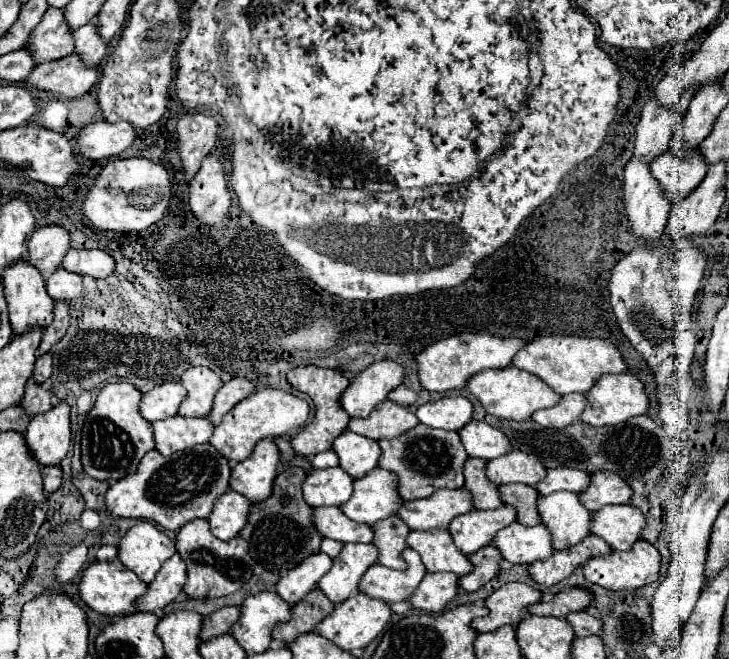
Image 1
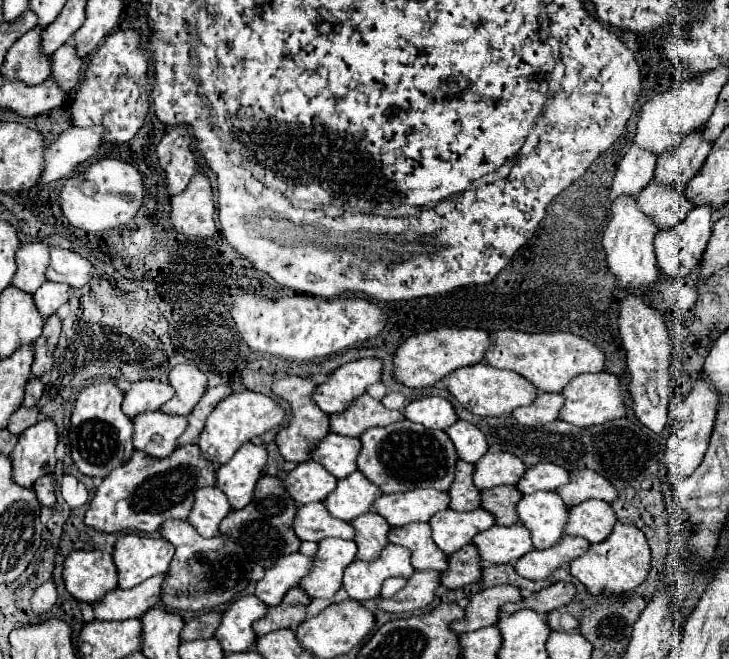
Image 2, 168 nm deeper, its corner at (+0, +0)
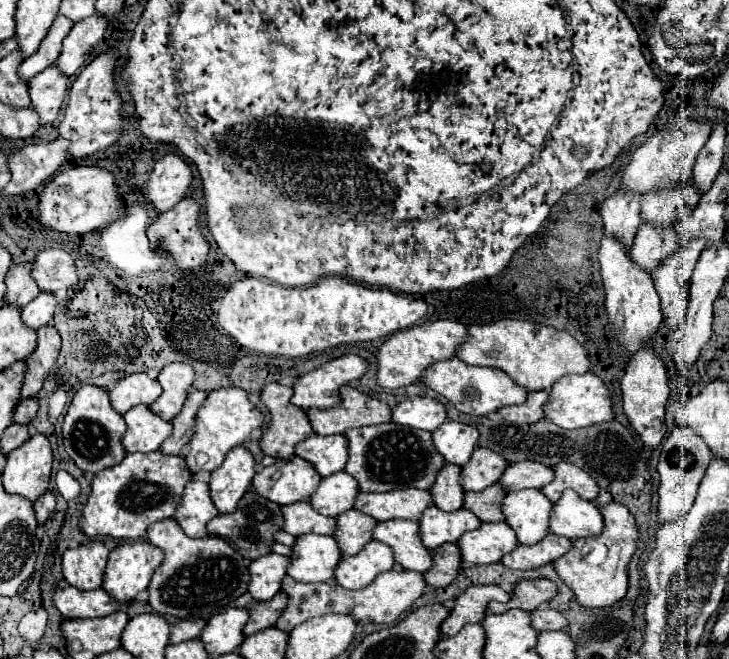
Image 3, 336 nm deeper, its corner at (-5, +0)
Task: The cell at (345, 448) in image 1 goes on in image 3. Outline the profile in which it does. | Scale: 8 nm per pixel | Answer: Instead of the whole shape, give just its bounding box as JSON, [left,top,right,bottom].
[295,435,345,477]

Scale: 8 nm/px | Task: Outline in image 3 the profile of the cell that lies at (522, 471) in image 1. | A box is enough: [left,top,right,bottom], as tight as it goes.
[461,447,507,491]

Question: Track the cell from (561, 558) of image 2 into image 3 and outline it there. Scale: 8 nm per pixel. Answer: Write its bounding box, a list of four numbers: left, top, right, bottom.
[501,533,571,569]

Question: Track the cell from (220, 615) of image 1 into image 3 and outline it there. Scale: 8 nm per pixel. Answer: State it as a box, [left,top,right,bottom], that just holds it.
[169,619,205,643]

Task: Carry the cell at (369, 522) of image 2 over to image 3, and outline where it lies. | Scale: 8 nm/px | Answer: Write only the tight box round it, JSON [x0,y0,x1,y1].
[333,509,375,555]

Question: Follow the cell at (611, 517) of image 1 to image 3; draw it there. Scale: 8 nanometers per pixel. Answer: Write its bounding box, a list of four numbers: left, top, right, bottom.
[549,491,601,537]

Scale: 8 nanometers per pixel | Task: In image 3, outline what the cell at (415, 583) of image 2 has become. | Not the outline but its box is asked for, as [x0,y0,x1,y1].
[275,571,425,633]

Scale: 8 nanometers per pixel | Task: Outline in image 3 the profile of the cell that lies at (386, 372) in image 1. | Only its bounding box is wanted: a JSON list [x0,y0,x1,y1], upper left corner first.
[291,355,367,409]

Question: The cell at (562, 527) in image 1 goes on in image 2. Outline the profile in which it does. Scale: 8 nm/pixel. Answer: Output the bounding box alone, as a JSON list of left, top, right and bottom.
[516,491,570,549]

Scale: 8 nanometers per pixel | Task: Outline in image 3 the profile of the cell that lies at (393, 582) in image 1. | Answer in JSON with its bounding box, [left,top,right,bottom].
[335,541,393,589]

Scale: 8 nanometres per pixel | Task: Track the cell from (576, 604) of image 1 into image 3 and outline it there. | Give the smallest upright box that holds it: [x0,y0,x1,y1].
[487,579,557,613]

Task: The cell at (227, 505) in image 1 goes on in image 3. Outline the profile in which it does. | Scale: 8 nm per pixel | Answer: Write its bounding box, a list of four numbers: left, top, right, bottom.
[175,481,217,537]

